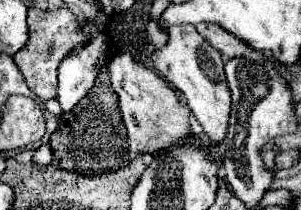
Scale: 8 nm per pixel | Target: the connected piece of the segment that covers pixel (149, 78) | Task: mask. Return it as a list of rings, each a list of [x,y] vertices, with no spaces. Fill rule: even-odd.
[[[128,52],[114,56],[108,64],[108,70],[112,76],[112,90],[118,94],[120,100],[120,114],[126,126],[128,144],[134,148],[134,154],[150,160],[154,152],[146,152],[148,142],[160,148],[168,148],[180,144],[186,136],[192,134],[190,110],[186,106],[178,106],[174,90],[160,74],[136,64]]]

